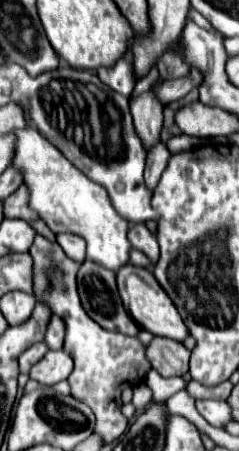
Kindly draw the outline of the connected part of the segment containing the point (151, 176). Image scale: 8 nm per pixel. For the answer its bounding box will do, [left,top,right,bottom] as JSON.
[144,142,170,188]

